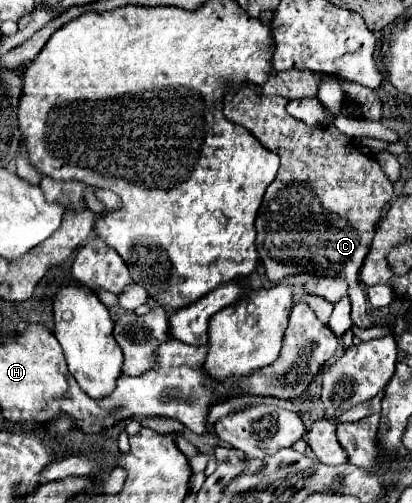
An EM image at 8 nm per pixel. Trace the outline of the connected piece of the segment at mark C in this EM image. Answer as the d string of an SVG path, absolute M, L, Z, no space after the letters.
M228 86L224 96L224 116L250 130L266 148L280 156L280 170L268 186L256 218L258 256L272 282L292 274L344 278L350 288L352 322L368 328L372 320L358 272L370 250L382 208L392 198L392 182L378 160L360 152L358 144L338 132L336 126L308 126L292 118L286 106L288 100L284 96L258 96L248 86Z

